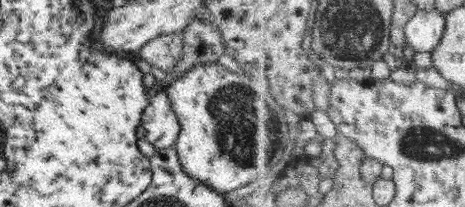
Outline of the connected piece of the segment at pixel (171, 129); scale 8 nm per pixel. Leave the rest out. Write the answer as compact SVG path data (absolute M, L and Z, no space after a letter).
M162 85L149 93L147 107L140 118L140 126L145 130L145 141L157 150L172 147L179 133L179 122L171 111L171 104Z

